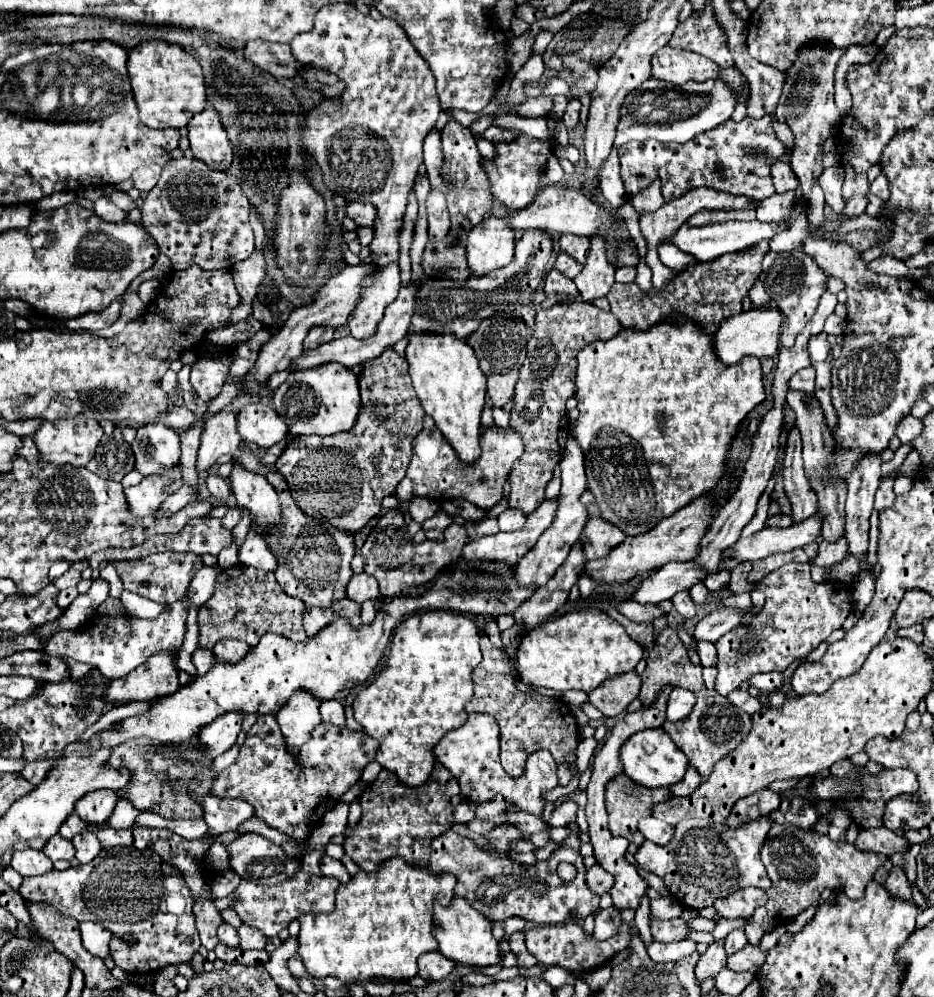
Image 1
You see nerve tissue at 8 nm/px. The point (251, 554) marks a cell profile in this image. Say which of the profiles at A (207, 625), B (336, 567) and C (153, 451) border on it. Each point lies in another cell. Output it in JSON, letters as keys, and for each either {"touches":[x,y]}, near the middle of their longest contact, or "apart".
{"A":{"touches":[256,567]},"B":{"touches":[273,551]},"C":"apart"}

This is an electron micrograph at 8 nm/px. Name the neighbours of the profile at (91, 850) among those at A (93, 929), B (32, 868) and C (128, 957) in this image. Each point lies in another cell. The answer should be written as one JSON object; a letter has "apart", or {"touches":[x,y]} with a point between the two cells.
{"A":"apart","B":"apart","C":{"touches":[93,859]}}

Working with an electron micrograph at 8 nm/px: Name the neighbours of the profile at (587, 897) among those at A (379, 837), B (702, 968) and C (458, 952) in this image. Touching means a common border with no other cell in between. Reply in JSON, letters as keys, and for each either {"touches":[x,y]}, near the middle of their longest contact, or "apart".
{"A":{"touches":[431,844]},"B":"apart","C":{"touches":[474,907]}}

